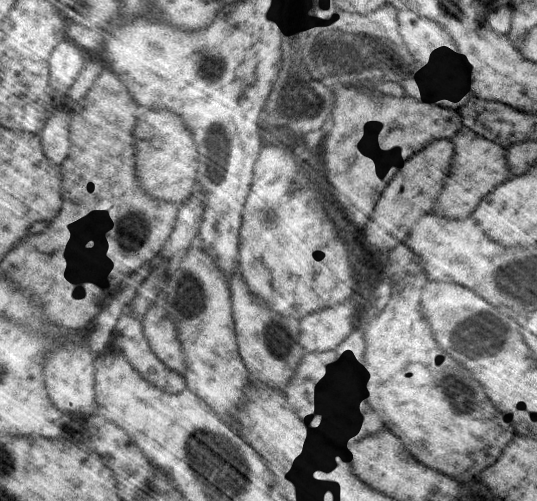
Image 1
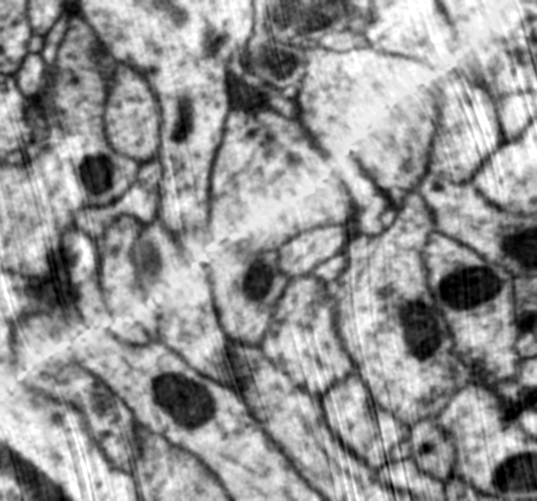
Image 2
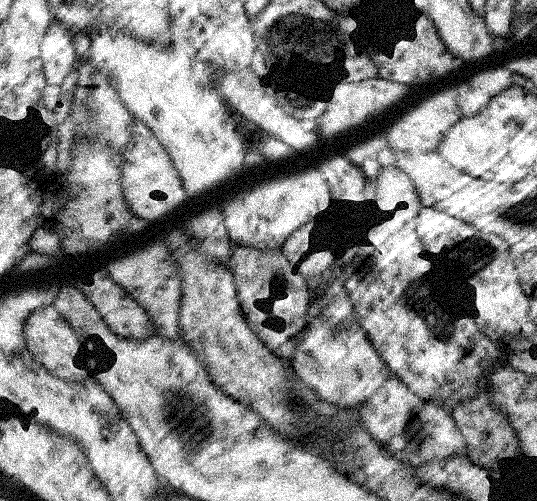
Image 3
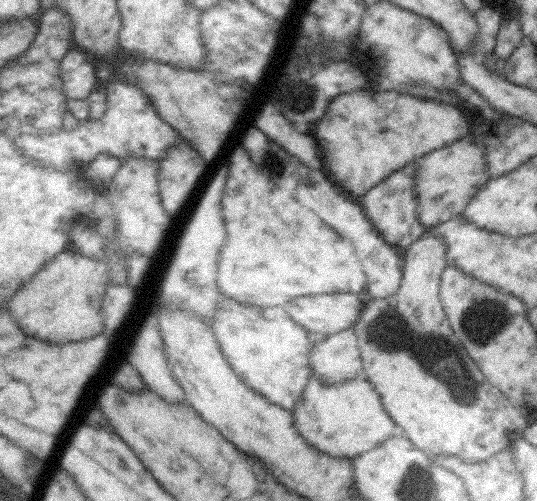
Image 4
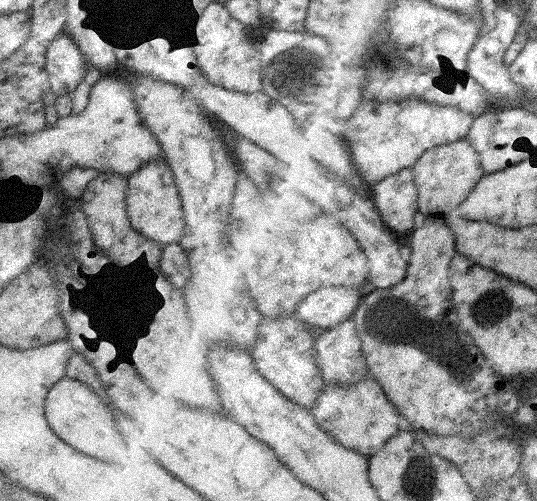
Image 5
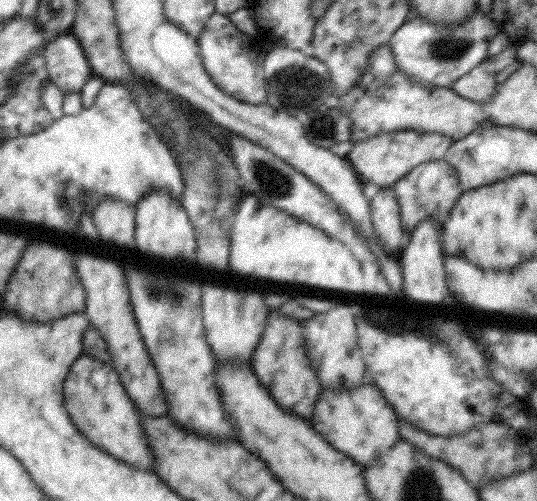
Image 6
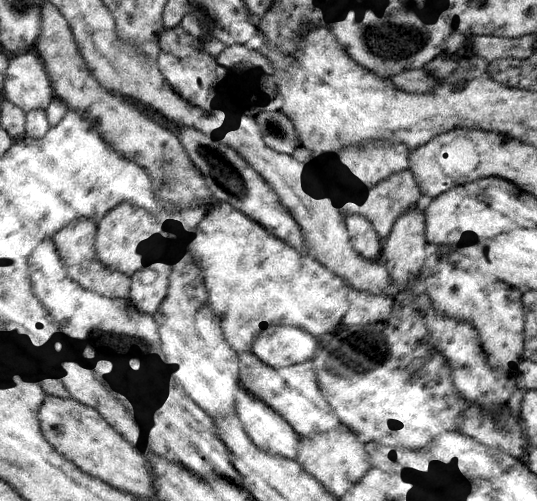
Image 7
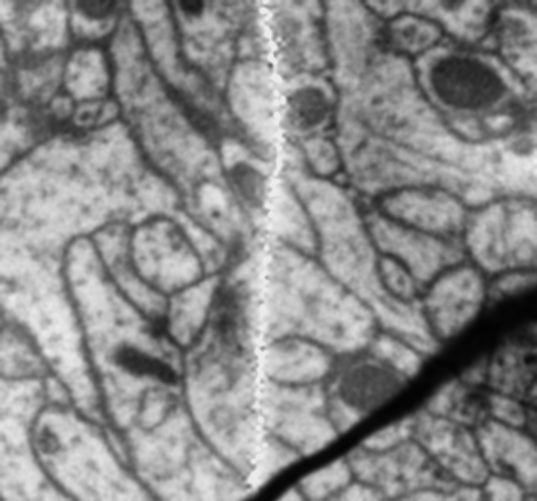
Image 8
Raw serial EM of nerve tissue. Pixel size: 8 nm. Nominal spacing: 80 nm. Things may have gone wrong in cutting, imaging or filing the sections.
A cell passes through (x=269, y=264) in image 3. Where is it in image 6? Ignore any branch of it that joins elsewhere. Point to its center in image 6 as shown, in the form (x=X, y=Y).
(x=279, y=358)

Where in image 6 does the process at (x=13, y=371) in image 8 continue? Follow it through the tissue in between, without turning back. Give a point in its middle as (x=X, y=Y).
(x=45, y=283)

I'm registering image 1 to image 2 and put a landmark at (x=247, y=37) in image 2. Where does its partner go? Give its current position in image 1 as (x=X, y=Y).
(x=277, y=79)

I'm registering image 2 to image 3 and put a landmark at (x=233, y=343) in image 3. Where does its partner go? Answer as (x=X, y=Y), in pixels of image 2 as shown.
(x=212, y=348)

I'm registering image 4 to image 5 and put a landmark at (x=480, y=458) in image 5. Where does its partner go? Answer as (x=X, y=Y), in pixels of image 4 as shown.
(x=486, y=474)

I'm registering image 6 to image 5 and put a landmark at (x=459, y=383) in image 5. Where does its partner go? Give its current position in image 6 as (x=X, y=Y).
(x=463, y=384)

